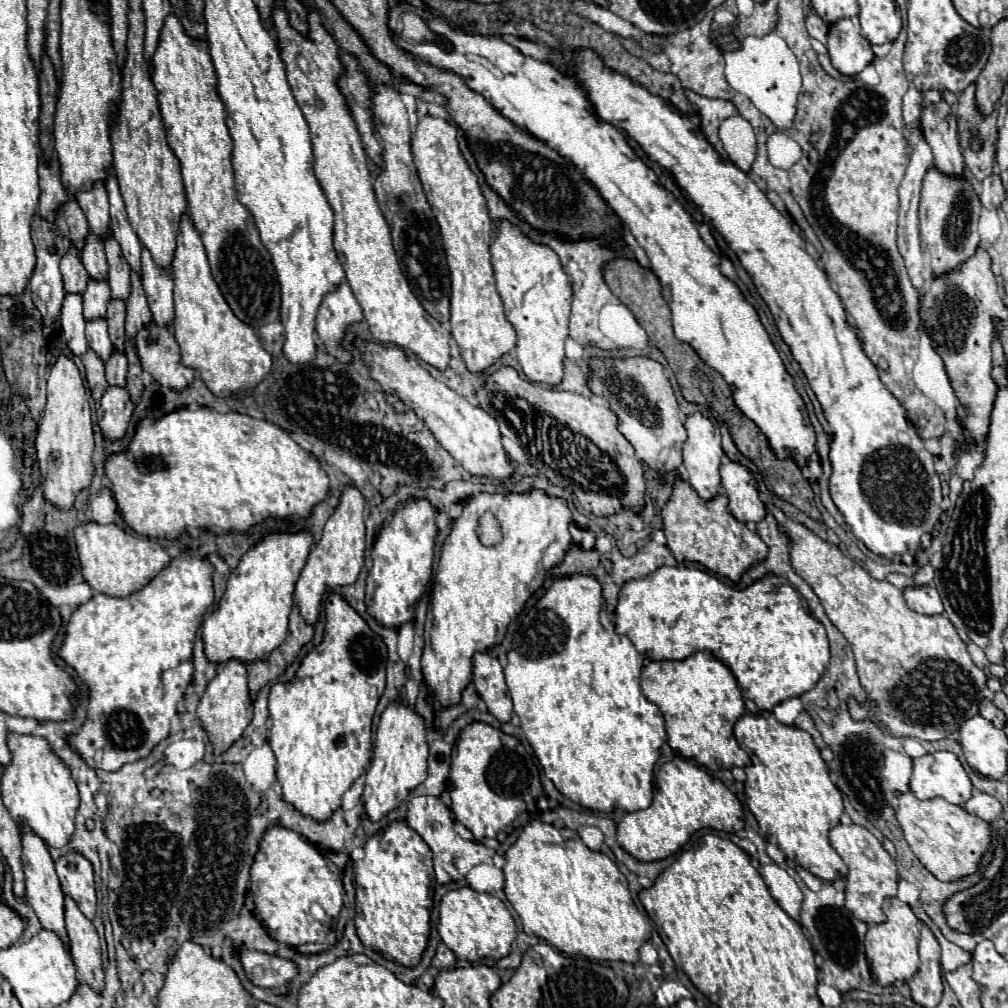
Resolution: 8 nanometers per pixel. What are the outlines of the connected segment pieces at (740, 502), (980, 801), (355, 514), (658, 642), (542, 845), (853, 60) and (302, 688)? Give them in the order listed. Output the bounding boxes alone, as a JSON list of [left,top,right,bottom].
[[720,459,766,523],[964,791,1002,823],[294,487,366,625],[614,567,830,711],[504,821,652,963],[826,19,874,77],[268,597,386,821]]

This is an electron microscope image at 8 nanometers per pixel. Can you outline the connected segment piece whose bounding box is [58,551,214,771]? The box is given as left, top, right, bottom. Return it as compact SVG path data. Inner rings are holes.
M194 551L172 559L144 589L130 597L108 597L96 593L86 605L80 605L66 625L66 637L58 649L58 657L70 665L82 683L88 687L88 715L80 731L68 737L70 749L76 749L92 769L118 771L126 763L146 759L152 749L170 733L170 721L176 715L176 705L192 679L192 647L202 615L214 601L212 565Z

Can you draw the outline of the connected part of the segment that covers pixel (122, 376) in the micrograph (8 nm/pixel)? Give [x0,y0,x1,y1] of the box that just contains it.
[106,351,126,385]

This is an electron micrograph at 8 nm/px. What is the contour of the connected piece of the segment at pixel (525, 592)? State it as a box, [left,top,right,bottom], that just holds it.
[422,489,572,707]

